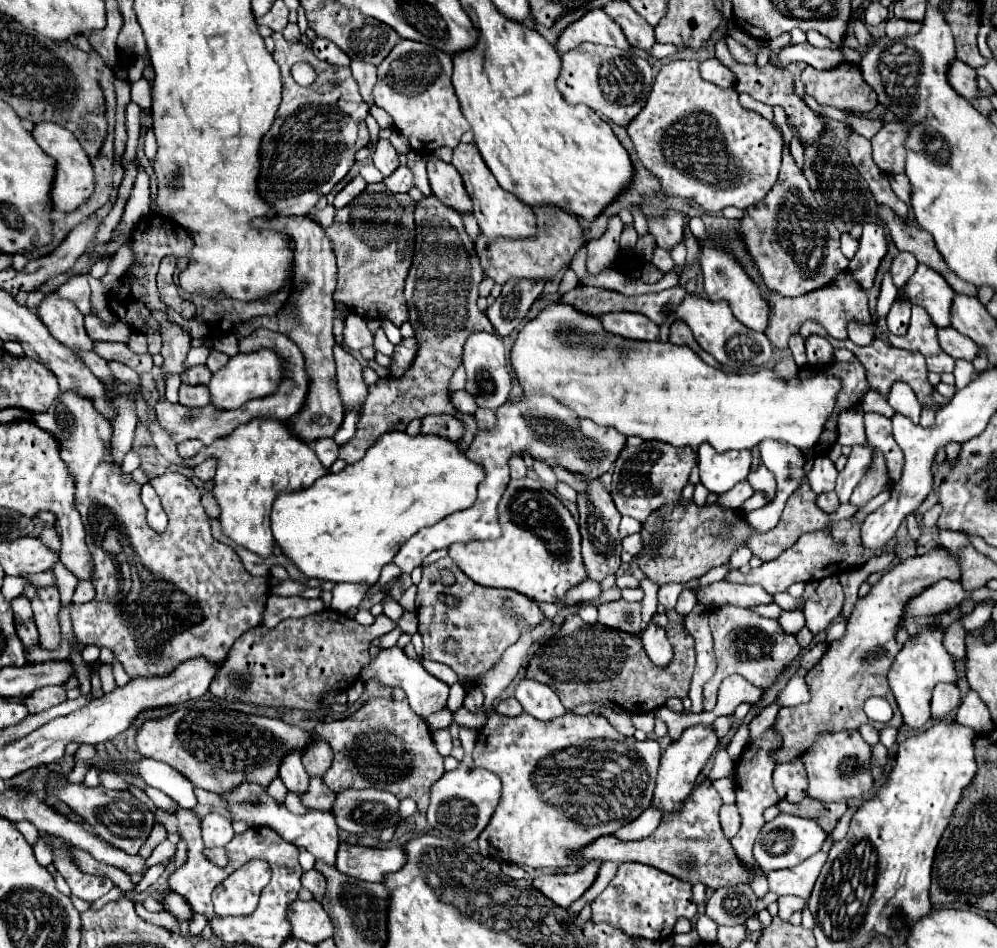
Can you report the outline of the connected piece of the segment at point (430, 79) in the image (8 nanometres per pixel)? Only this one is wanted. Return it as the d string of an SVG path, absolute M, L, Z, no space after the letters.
M402 39L390 55L378 65L378 81L372 89L374 103L382 107L392 119L396 129L412 143L412 150L428 155L438 147L456 147L460 143L462 133L470 129L466 117L462 115L462 107L458 103L458 97L454 95L454 87L450 81L452 75L452 57L448 57L444 51L438 51L426 43L418 43L412 39Z

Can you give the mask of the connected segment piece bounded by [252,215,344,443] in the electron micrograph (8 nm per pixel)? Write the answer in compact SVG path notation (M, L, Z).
M274 217L274 219L254 219L252 227L258 231L264 229L278 229L288 233L296 241L294 251L294 281L296 287L292 295L288 297L286 307L278 311L276 315L275 331L286 337L290 337L302 351L306 359L306 375L310 375L310 395L306 395L306 403L302 405L302 411L288 419L288 427L306 443L312 443L320 437L332 437L336 429L342 425L344 419L344 407L342 399L338 395L336 385L336 365L332 357L334 347L334 287L336 287L336 259L332 253L330 239L326 237L324 229L306 217Z

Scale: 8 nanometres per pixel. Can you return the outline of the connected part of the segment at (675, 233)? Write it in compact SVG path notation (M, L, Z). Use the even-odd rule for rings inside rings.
M674 211L674 215L670 215L670 219L648 219L648 227L650 227L650 233L654 235L656 243L664 249L670 249L672 245L676 245L682 239L684 215L678 215L678 211Z

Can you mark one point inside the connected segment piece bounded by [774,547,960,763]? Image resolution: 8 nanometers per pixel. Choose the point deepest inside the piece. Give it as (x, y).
(854, 668)

